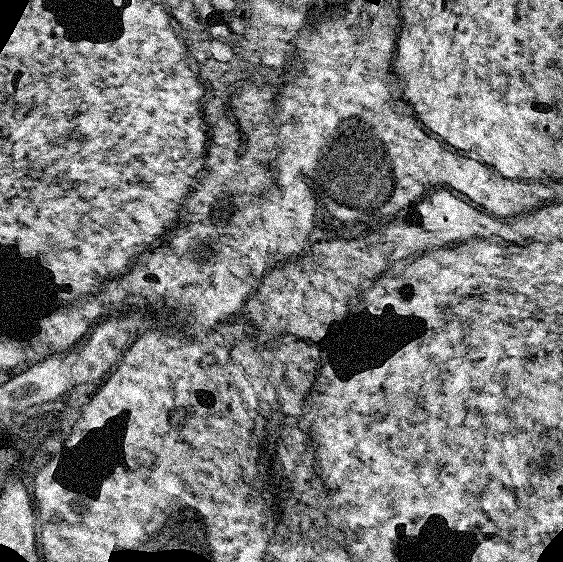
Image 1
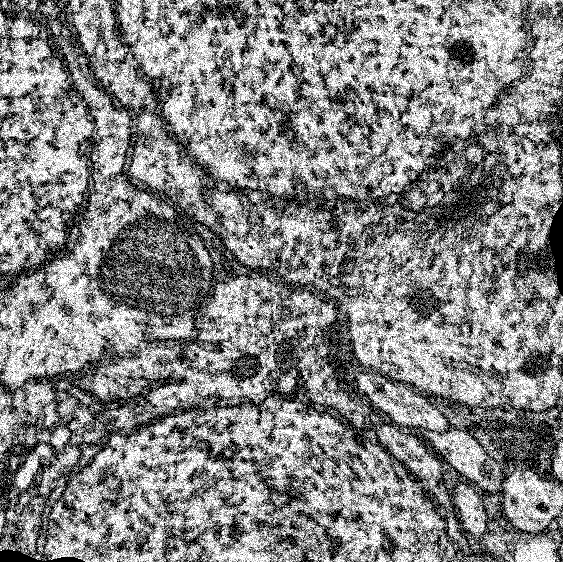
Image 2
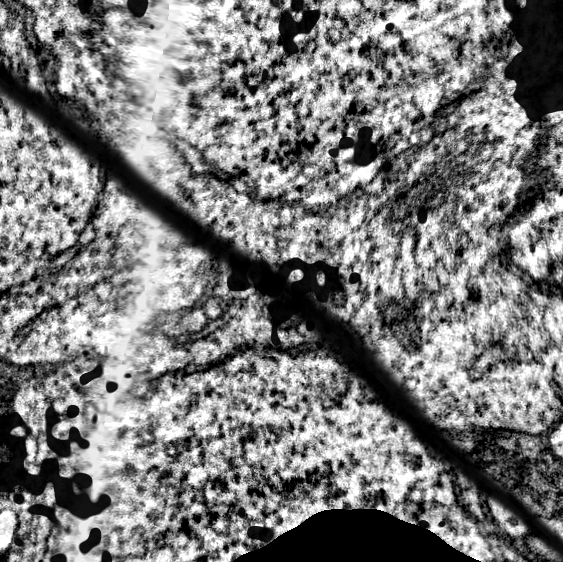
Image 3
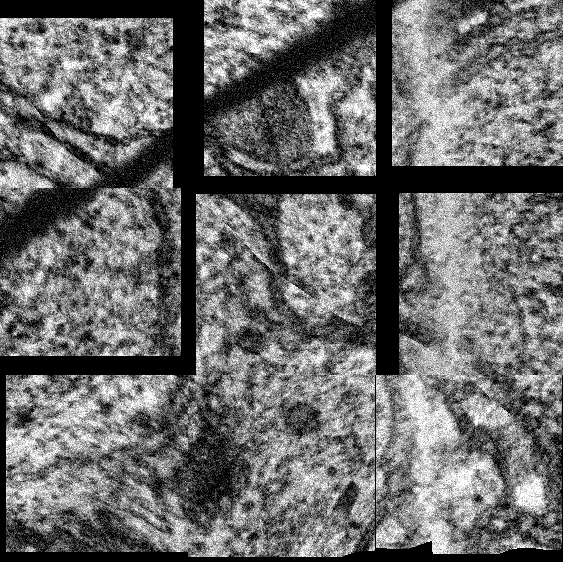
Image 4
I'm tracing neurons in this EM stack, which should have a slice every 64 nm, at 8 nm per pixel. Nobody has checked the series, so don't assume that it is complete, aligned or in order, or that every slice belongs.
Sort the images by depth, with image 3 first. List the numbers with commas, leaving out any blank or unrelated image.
3, 1, 2, 4

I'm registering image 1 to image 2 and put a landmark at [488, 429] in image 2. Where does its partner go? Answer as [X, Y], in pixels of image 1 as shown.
[58, 416]

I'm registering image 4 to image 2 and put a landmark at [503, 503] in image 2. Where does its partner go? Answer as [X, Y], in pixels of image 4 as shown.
[479, 460]

